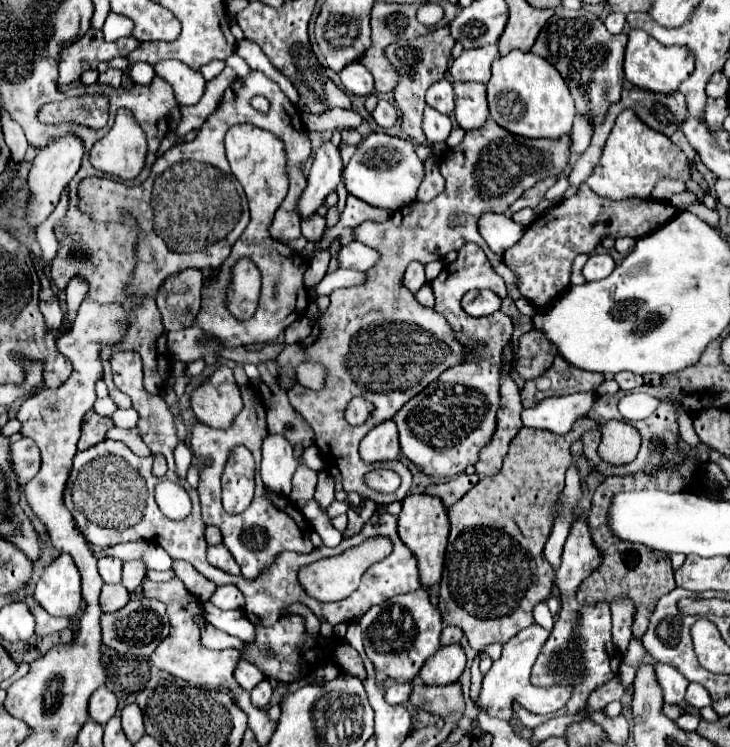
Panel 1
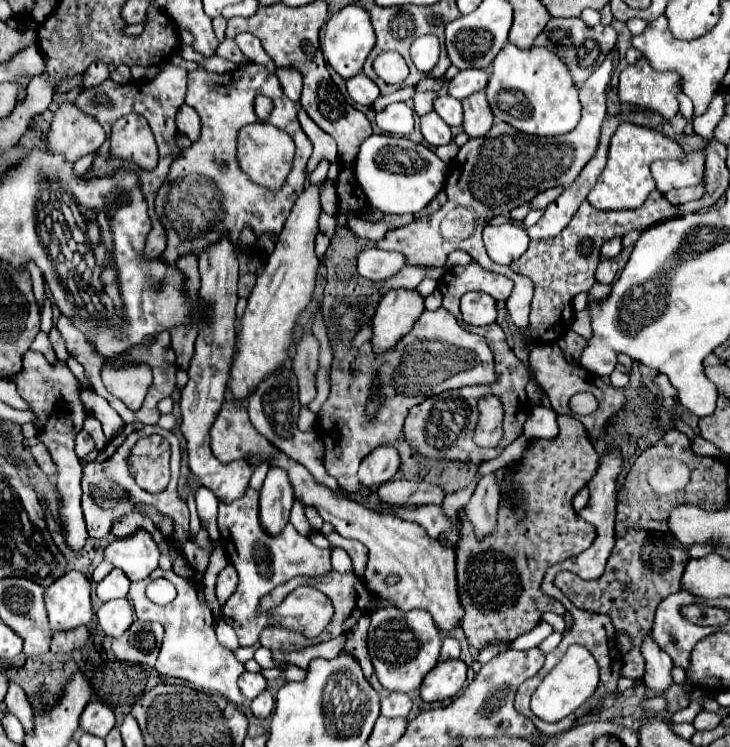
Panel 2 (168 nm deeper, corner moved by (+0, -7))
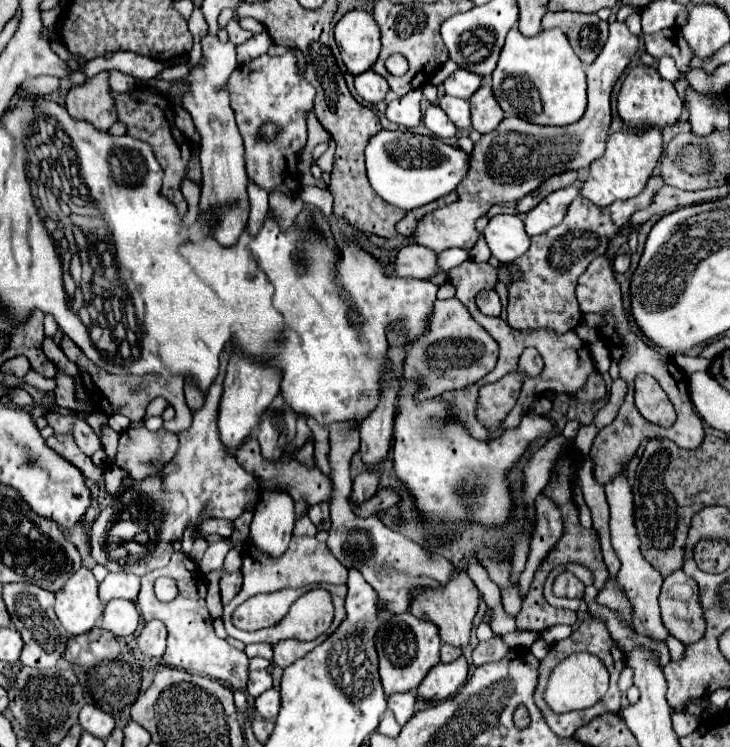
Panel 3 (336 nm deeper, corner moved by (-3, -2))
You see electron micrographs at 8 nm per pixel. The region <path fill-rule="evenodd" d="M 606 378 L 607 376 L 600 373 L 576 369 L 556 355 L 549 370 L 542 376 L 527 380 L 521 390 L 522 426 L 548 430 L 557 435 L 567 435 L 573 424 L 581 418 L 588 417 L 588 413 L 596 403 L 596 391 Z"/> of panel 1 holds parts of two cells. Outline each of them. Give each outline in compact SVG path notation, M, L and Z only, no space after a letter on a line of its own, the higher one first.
M556 355L547 372L526 381L521 390L521 404L523 408L532 408L545 398L561 397L576 392L596 394L598 387L606 378L607 376L600 373L576 369Z
M576 392L561 397L545 398L537 406L521 410L522 426L567 435L573 424L588 417L596 403L596 397L594 392Z

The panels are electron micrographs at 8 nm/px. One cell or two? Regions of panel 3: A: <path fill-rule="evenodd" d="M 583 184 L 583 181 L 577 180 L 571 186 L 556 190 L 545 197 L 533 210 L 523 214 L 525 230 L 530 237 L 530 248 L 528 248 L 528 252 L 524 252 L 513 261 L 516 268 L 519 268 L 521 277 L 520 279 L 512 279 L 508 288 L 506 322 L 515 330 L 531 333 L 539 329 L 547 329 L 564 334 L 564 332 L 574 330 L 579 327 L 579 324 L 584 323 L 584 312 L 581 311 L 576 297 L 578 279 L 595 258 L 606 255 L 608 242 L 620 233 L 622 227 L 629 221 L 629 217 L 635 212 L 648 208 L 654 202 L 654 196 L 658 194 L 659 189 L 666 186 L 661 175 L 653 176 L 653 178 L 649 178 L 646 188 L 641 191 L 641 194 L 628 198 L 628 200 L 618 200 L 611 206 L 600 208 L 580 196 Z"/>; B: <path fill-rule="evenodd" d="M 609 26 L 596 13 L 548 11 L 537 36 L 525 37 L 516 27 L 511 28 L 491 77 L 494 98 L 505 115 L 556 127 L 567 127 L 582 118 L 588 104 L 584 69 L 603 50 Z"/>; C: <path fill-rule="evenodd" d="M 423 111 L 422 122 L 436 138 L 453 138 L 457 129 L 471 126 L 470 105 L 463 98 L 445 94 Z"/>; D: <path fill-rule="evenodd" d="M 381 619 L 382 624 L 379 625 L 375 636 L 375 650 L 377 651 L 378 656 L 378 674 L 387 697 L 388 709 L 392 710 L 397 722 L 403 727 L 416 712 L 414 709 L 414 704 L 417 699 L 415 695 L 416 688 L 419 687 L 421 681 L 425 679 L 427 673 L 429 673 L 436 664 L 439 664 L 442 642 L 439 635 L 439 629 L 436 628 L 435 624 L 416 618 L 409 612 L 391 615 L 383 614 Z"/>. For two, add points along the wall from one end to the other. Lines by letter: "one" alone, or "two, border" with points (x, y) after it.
A: two, border (579, 195), (568, 205), (566, 213), (557, 224), (540, 234), (529, 236)
B: two, border (542, 29), (557, 27), (585, 67)
C: two, border (437, 103), (447, 116), (458, 128)
D: two, border (414, 692), (411, 690), (399, 691), (391, 693), (388, 697)

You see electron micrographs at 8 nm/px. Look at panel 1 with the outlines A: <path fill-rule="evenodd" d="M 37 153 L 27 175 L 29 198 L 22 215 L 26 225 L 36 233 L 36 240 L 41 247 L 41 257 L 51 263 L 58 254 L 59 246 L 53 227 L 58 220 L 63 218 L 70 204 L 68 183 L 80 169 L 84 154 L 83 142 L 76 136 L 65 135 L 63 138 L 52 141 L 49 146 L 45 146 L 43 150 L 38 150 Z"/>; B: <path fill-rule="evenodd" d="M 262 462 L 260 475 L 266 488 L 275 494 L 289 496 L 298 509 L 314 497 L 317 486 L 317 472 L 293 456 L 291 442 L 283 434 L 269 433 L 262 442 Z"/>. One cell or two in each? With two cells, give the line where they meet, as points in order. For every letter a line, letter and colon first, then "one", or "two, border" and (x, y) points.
A: two, border (67, 185), (63, 189), (55, 208), (35, 231)
B: two, border (300, 461), (290, 479), (289, 495)

